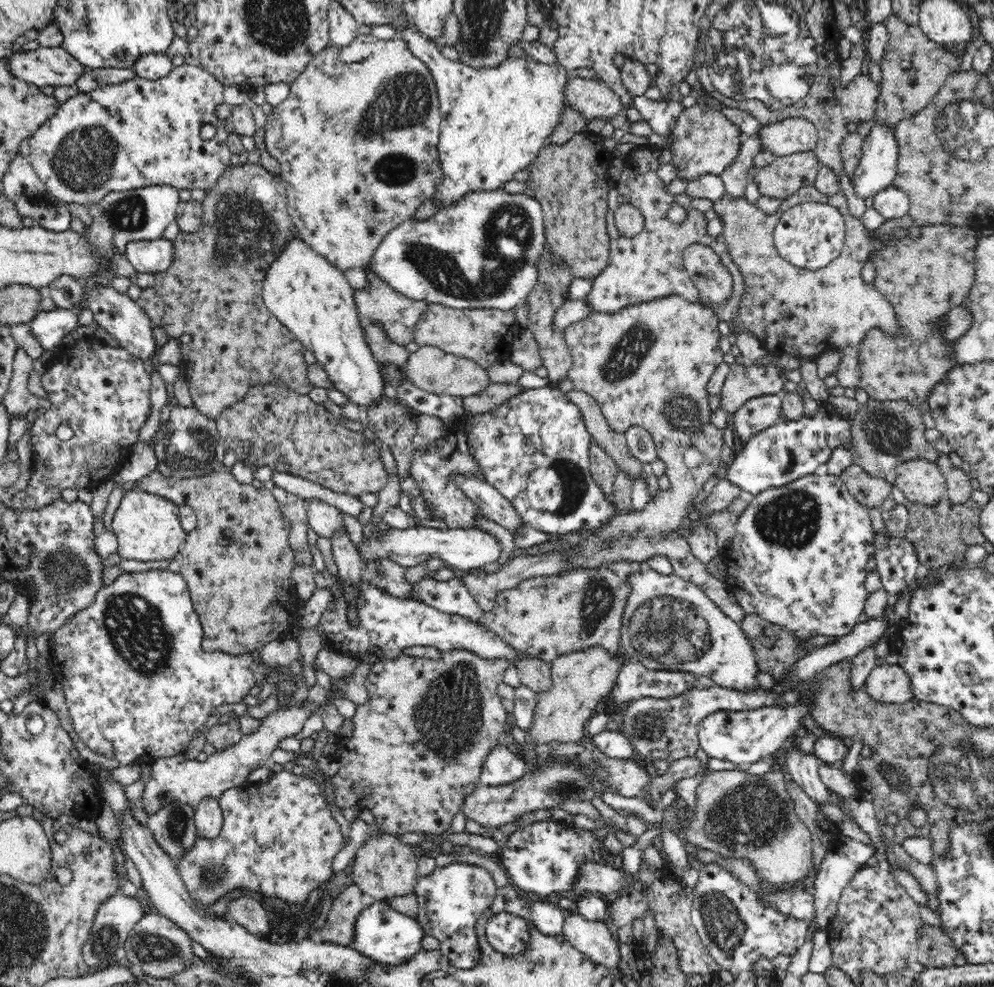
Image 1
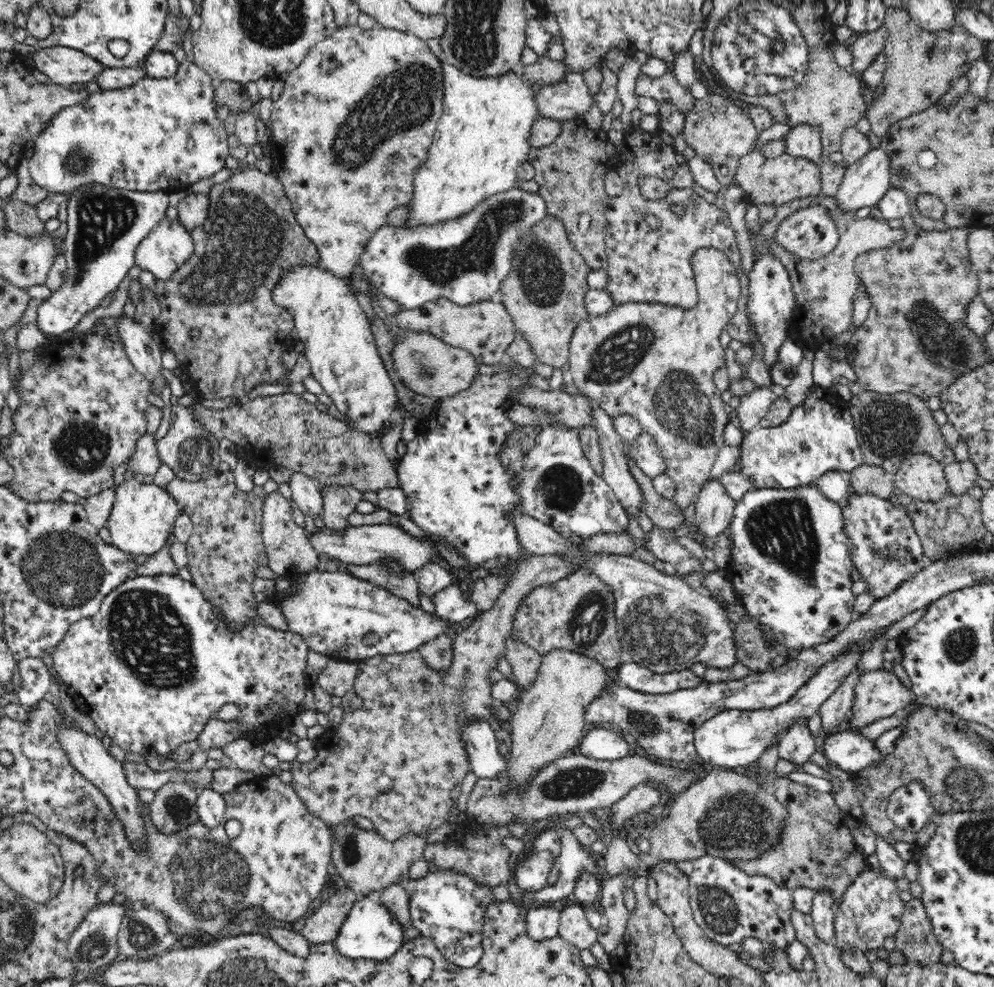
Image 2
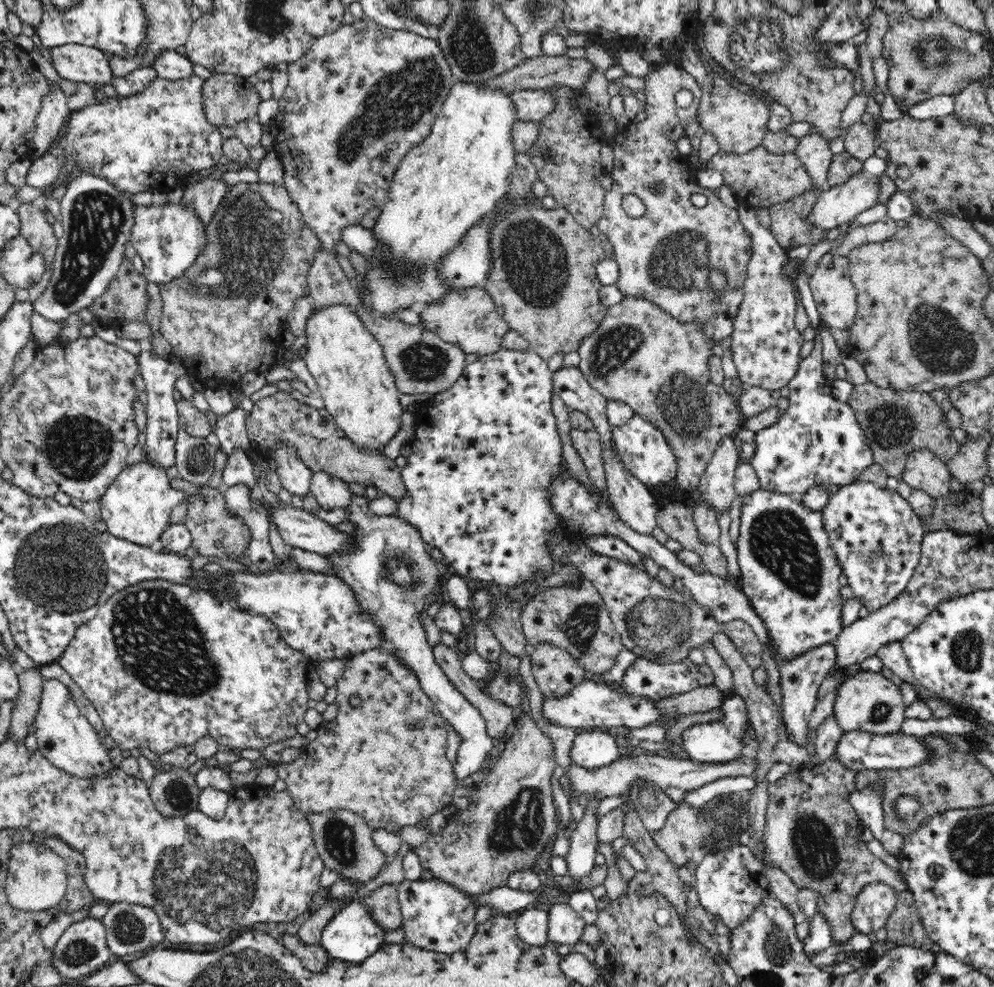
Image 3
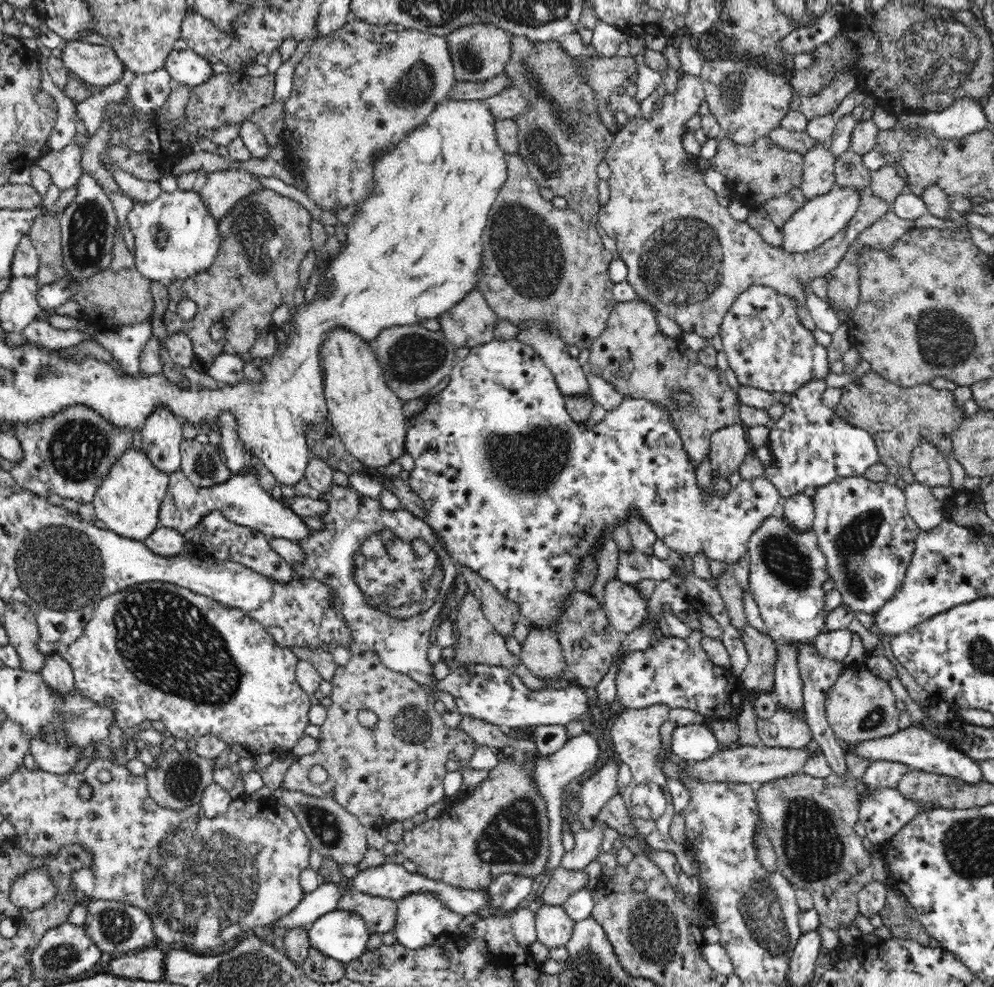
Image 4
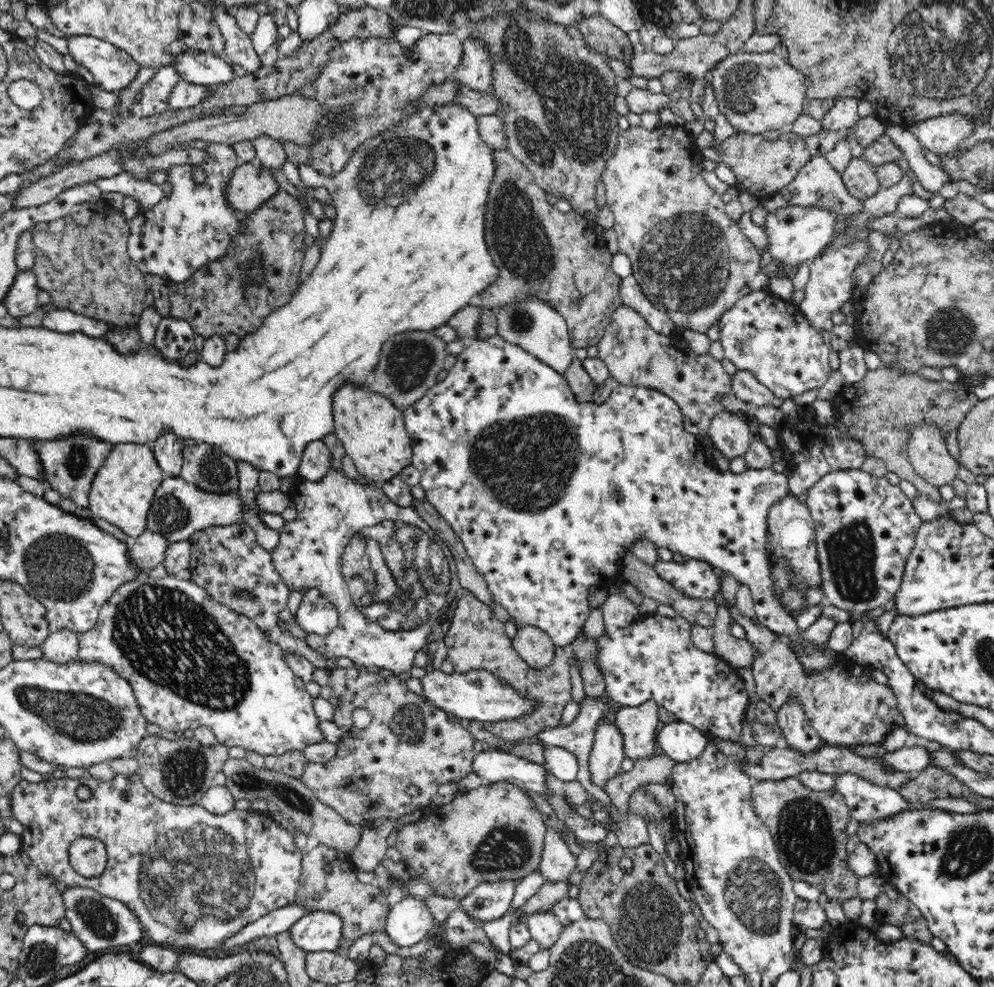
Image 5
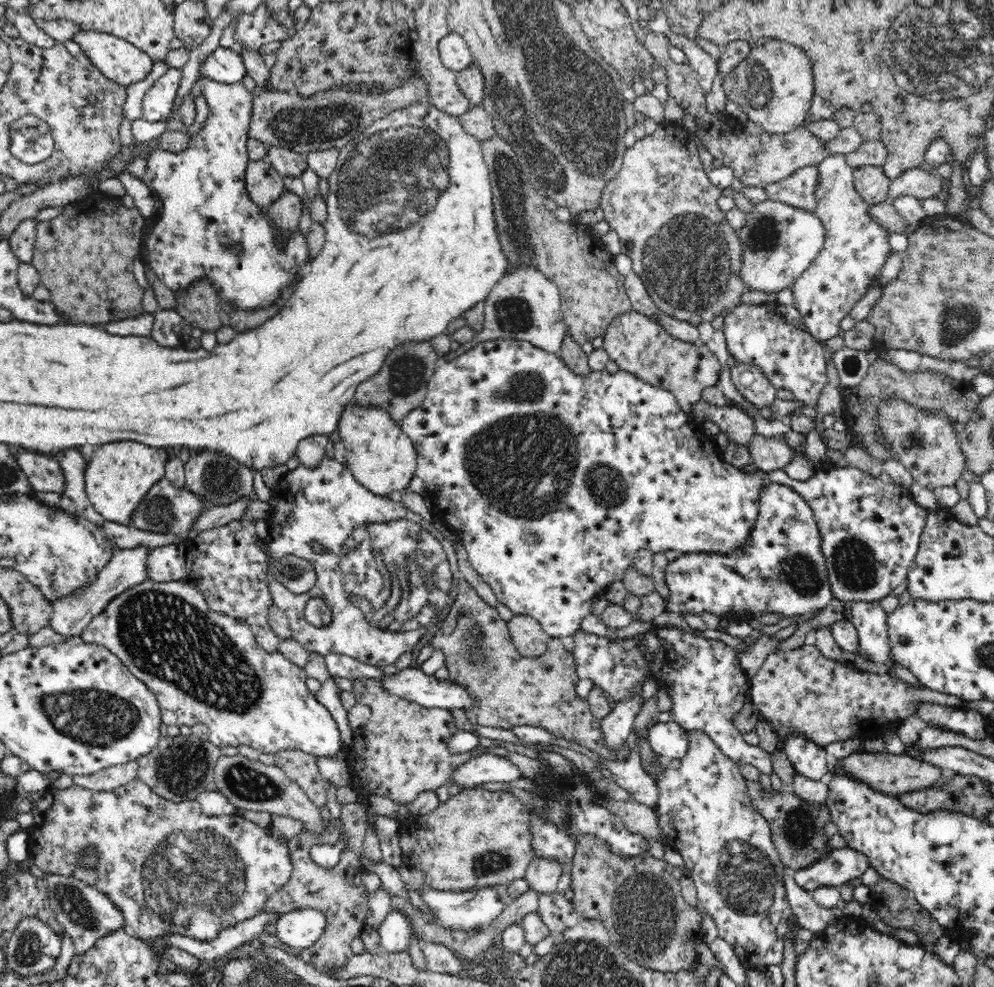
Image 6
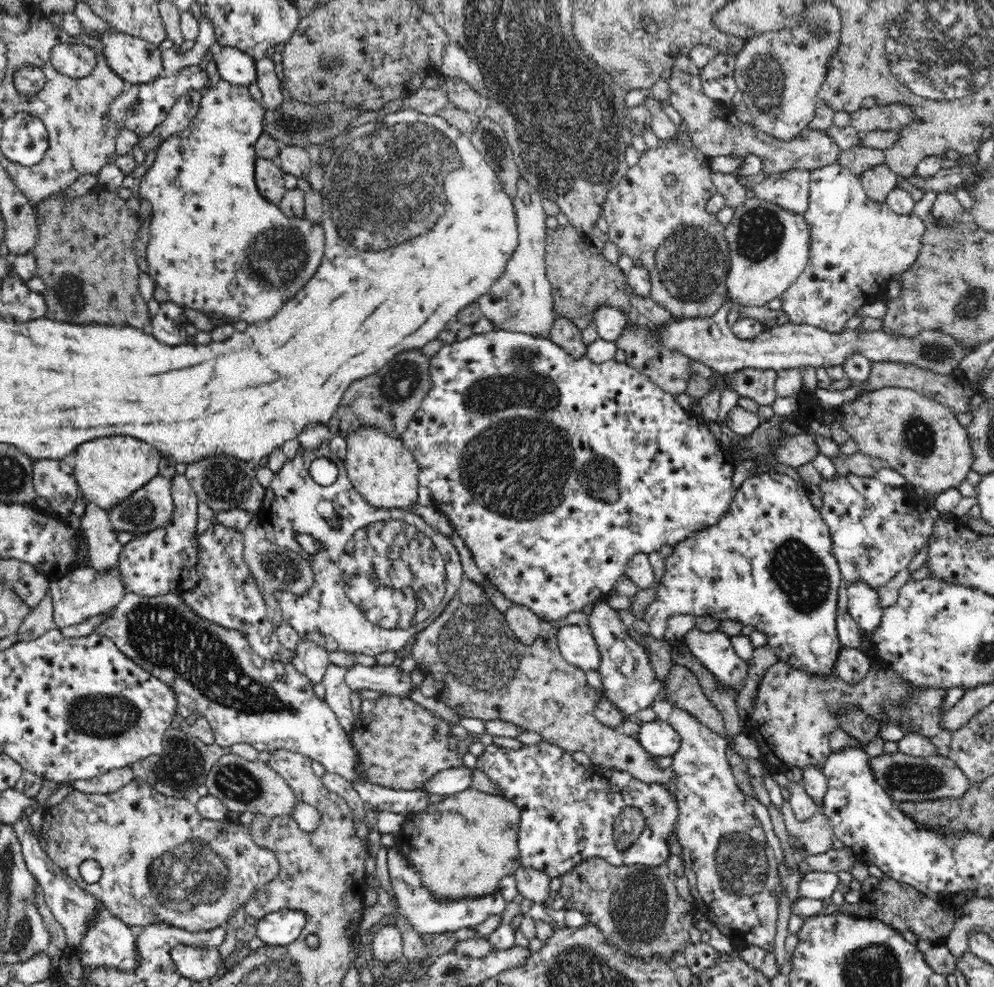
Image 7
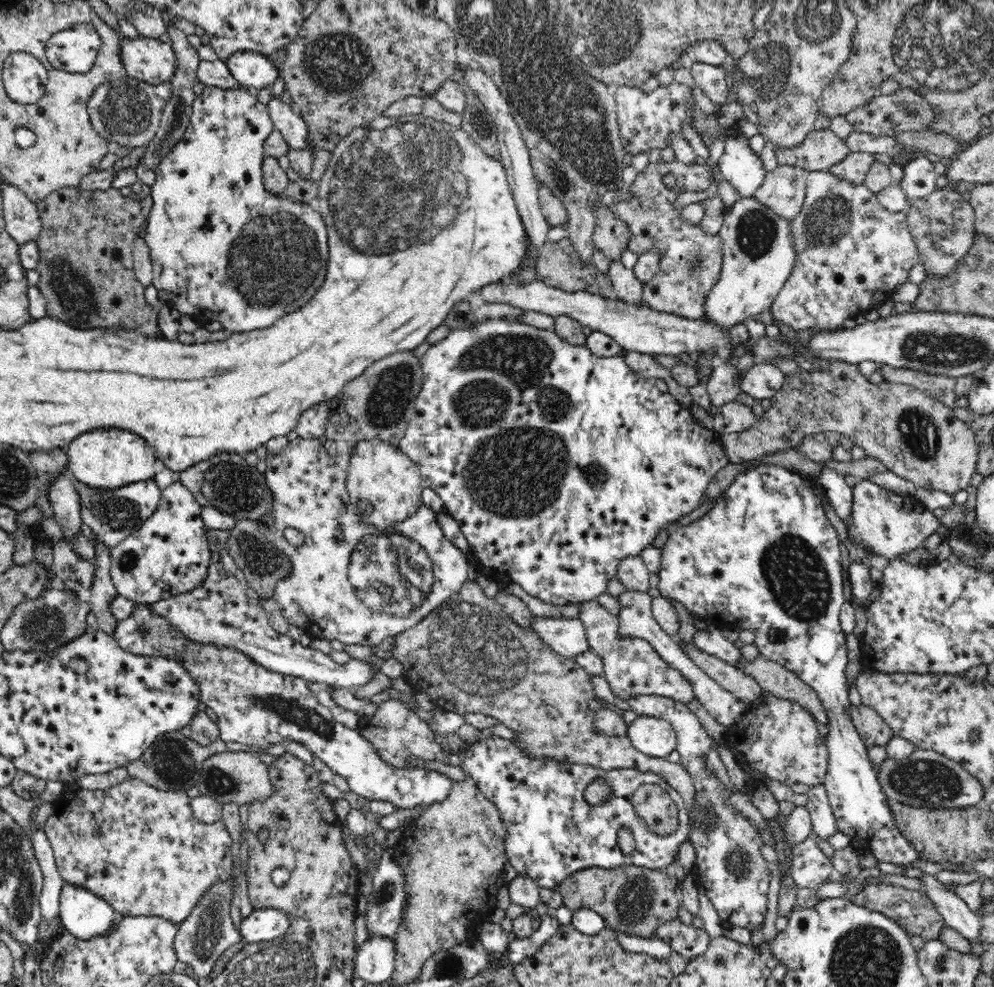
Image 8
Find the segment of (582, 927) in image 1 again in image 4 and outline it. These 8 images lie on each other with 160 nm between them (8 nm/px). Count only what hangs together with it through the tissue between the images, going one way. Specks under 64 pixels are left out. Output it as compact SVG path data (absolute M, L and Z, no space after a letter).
M538 904L535 906L537 941L549 949L560 948L570 940L575 920L572 920L563 905Z

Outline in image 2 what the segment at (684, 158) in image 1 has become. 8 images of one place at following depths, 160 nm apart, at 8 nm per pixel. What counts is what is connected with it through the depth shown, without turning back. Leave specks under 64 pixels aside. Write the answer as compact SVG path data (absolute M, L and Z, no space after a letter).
M707 94L696 100L685 113L682 133L687 147L710 164L720 184L726 187L734 180L739 160L753 151L759 131L754 127L752 119L742 111L742 105L720 95Z

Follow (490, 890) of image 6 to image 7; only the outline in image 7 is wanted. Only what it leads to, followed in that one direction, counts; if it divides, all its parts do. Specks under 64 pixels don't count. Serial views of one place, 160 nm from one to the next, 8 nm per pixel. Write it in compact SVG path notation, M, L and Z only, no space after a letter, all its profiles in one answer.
M389 847L387 850L387 867L392 882L392 890L396 894L393 901L397 906L398 912L410 922L420 936L445 932L455 933L460 928L472 929L482 924L489 916L504 912L507 905L500 890L484 896L468 896L468 898L458 898L456 900L438 900L423 884L421 881L422 877L418 874L418 871L407 862L407 859L402 854L398 854L392 847Z

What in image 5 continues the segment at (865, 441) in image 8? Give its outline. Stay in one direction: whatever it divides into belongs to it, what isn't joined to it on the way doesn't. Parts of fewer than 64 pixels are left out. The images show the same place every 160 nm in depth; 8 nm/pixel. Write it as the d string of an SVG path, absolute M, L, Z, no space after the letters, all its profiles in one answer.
M936 425L911 426L907 447L910 464L928 484L934 487L951 485L957 478L958 462L950 455L945 438Z

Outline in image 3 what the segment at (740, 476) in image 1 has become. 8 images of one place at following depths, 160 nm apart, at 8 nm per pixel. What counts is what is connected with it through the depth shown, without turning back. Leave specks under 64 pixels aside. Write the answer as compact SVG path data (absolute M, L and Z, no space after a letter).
M814 330L814 344L811 353L798 364L798 370L788 382L789 406L782 412L778 422L768 428L754 432L754 454L748 462L756 471L763 490L790 496L802 496L817 485L850 485L858 481L863 470L874 463L872 451L866 444L864 431L858 424L852 407L832 395L832 379L827 377L822 366L823 346L821 332Z

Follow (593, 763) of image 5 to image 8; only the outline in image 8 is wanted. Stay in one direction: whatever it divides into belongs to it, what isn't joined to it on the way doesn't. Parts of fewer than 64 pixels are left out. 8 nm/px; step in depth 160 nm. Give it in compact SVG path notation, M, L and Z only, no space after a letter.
M597 600L580 604L579 620L586 630L590 649L602 659L602 676L616 697L629 702L637 696L658 695L684 704L694 698L692 685L674 667L664 662L650 643L642 638L620 635L619 618L608 612Z

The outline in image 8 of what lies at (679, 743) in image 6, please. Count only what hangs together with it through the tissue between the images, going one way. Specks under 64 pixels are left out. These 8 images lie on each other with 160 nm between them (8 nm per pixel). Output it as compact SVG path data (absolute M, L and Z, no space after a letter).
M639 715L627 726L627 733L632 744L648 756L665 758L676 750L677 734L664 719Z

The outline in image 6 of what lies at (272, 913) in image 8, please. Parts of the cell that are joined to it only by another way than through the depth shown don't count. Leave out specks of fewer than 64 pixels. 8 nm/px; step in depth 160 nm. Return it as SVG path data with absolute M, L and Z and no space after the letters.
M296 909L282 913L276 924L277 944L295 949L310 948L327 927L327 918L316 909Z

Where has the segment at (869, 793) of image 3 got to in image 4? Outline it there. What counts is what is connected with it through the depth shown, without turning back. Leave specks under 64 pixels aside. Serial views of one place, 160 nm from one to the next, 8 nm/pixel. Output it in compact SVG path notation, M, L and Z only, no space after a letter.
M874 762L870 763L860 782L864 790L859 793L858 800L862 797L871 797L871 794L878 789L897 788L902 775L910 770L906 764L898 762Z

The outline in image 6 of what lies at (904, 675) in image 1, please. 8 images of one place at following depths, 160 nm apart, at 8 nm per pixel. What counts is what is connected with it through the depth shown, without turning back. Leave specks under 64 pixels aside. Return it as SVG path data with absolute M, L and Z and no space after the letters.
M808 642L792 650L775 650L770 653L758 672L749 677L750 699L782 739L790 732L797 732L818 746L826 747L832 742L840 742L854 737L866 738L876 728L884 728L886 722L912 717L914 702L931 702L942 706L961 708L964 701L958 697L930 690L908 686L904 680L896 681L888 673L872 674L858 671L852 666L826 658L814 644Z

